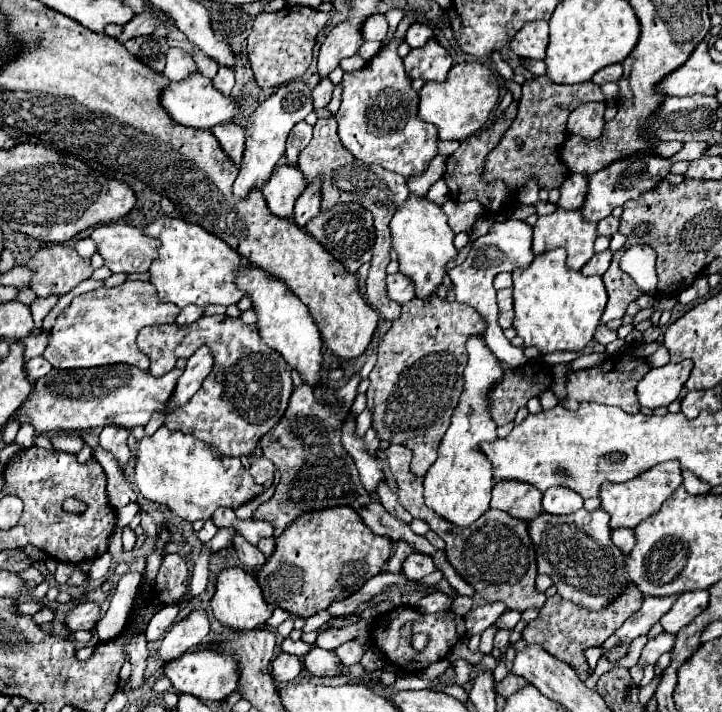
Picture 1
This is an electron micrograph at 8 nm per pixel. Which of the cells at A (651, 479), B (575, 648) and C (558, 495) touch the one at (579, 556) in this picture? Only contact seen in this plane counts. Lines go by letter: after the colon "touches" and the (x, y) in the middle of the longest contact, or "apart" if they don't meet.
A: touches (609, 517)
B: touches (586, 606)
C: touches (563, 514)

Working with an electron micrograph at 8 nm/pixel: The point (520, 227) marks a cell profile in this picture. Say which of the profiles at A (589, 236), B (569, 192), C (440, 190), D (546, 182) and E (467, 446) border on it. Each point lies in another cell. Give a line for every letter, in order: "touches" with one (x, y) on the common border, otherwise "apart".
A: touches (531, 242)
B: apart
C: apart
D: apart
E: touches (490, 349)

